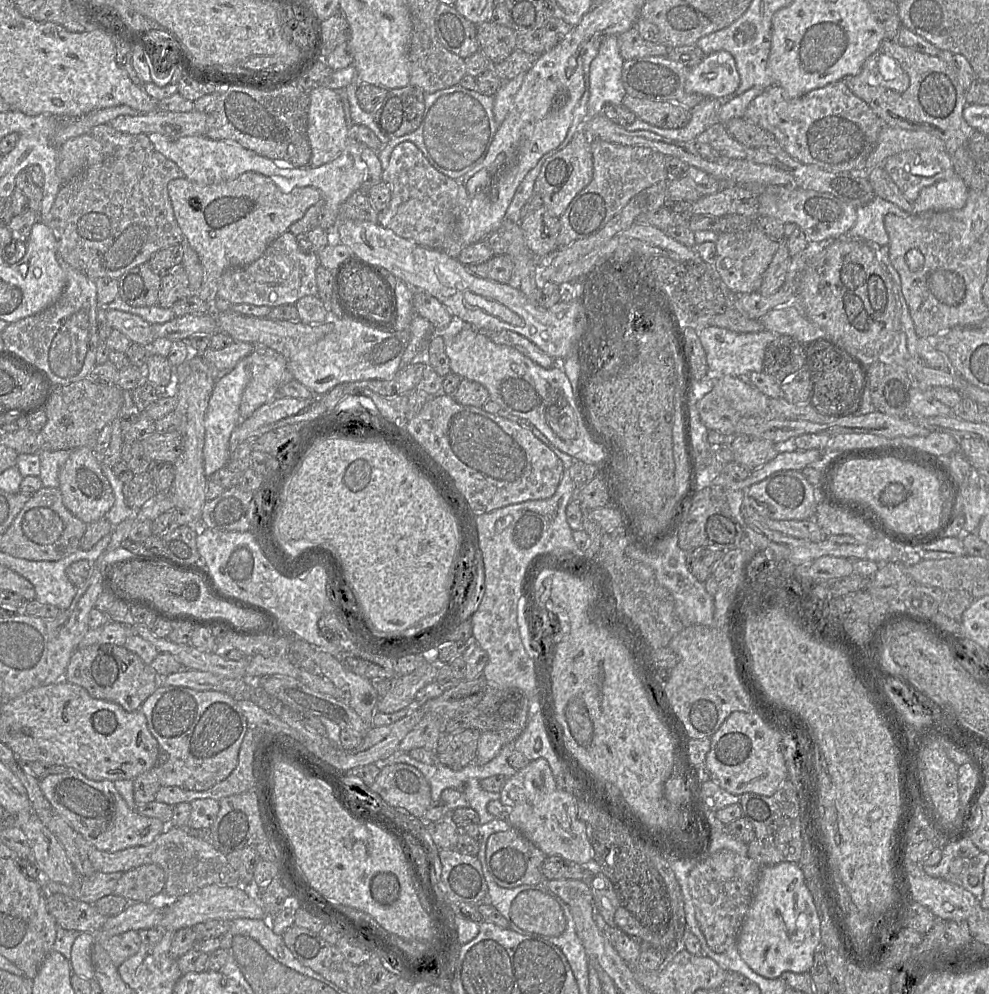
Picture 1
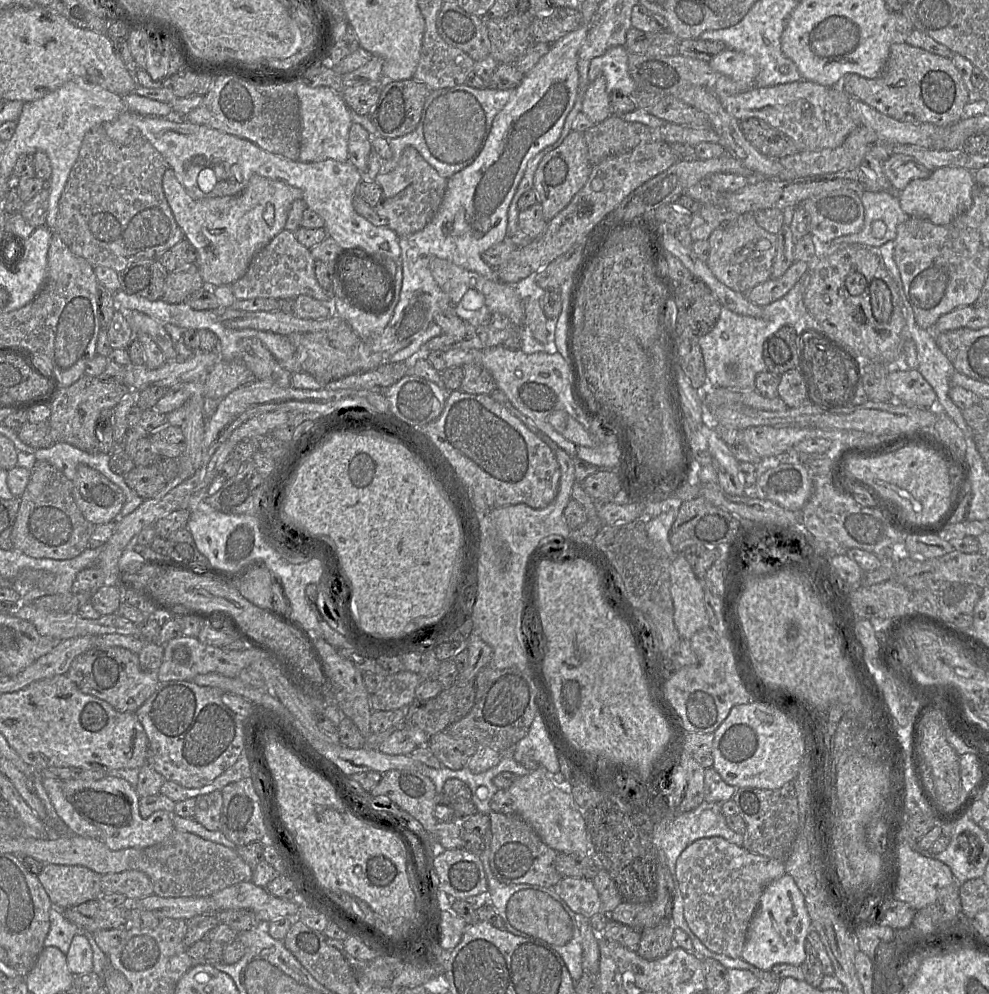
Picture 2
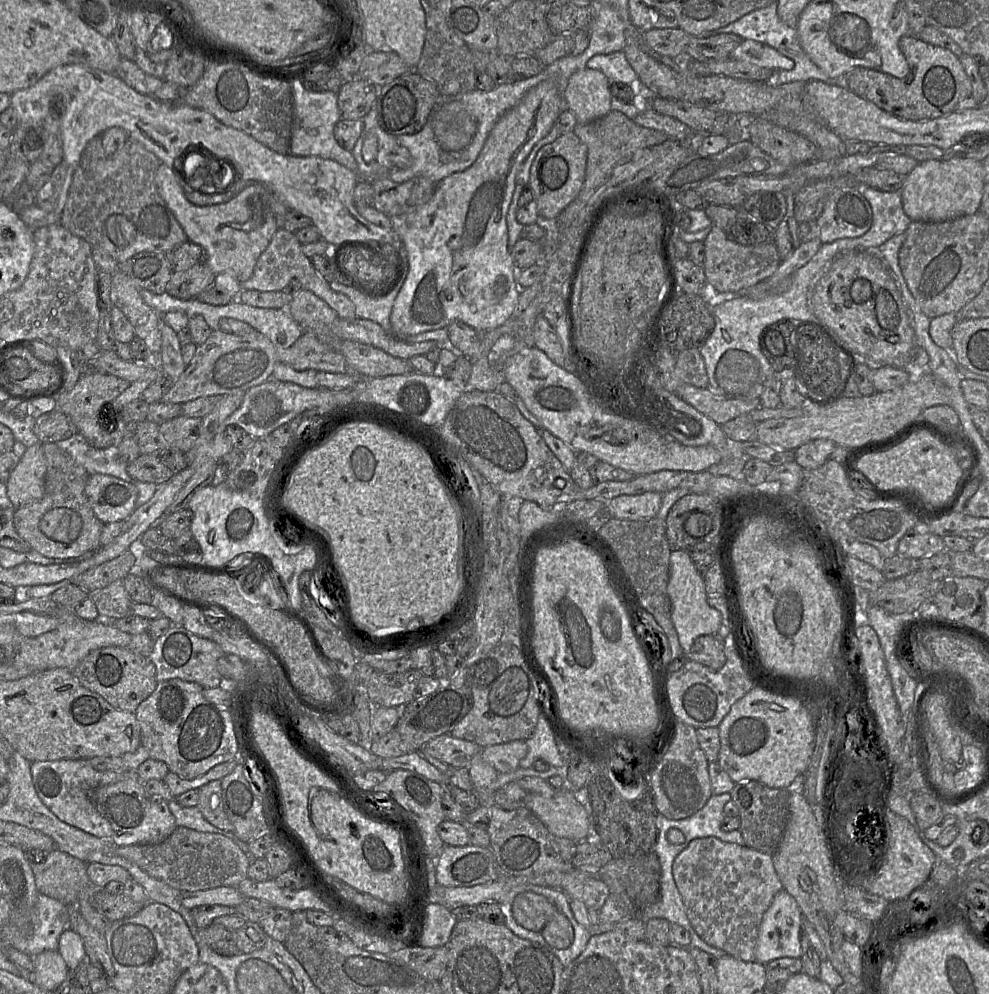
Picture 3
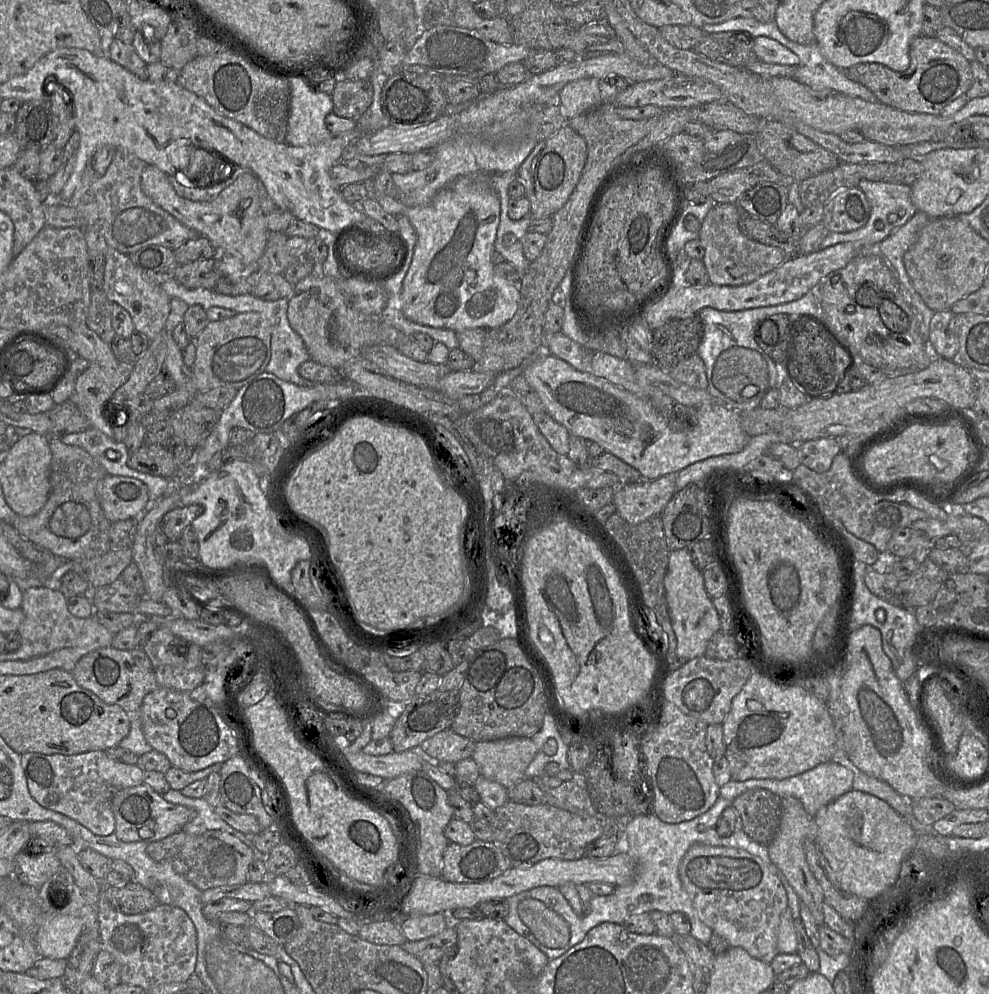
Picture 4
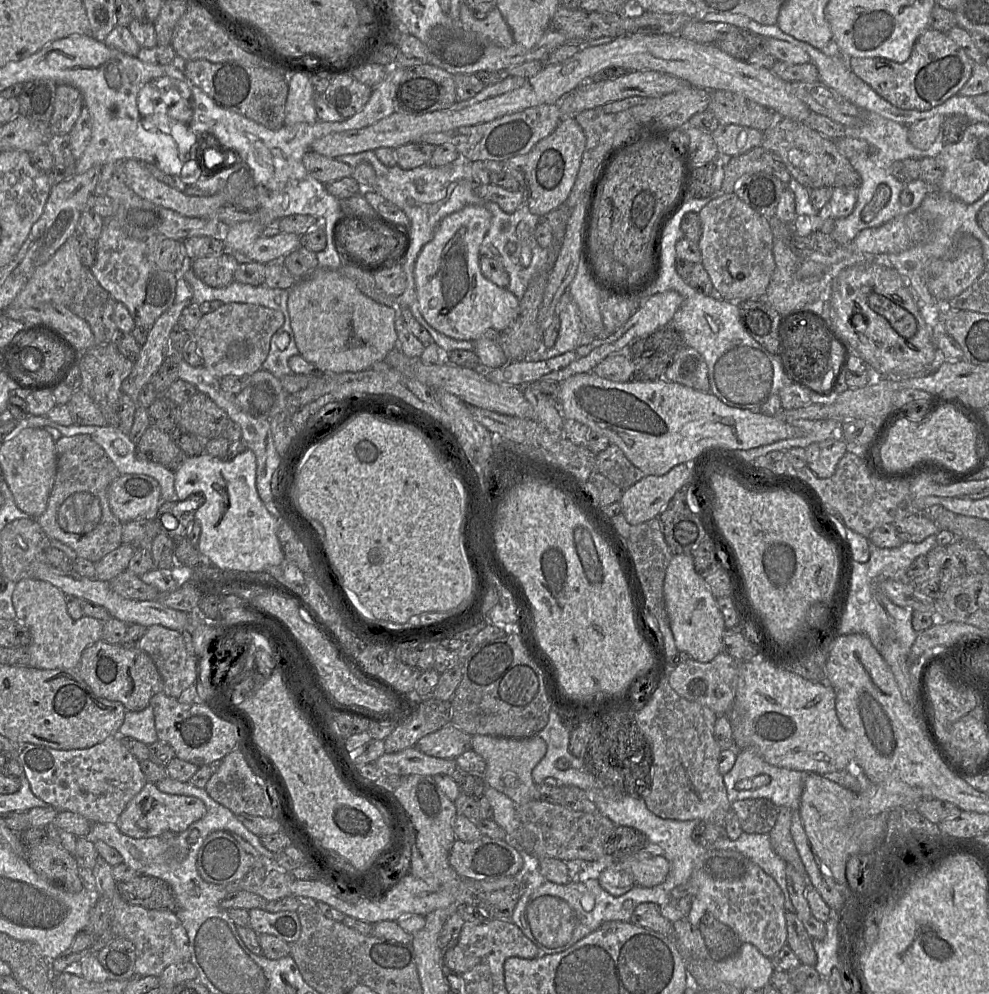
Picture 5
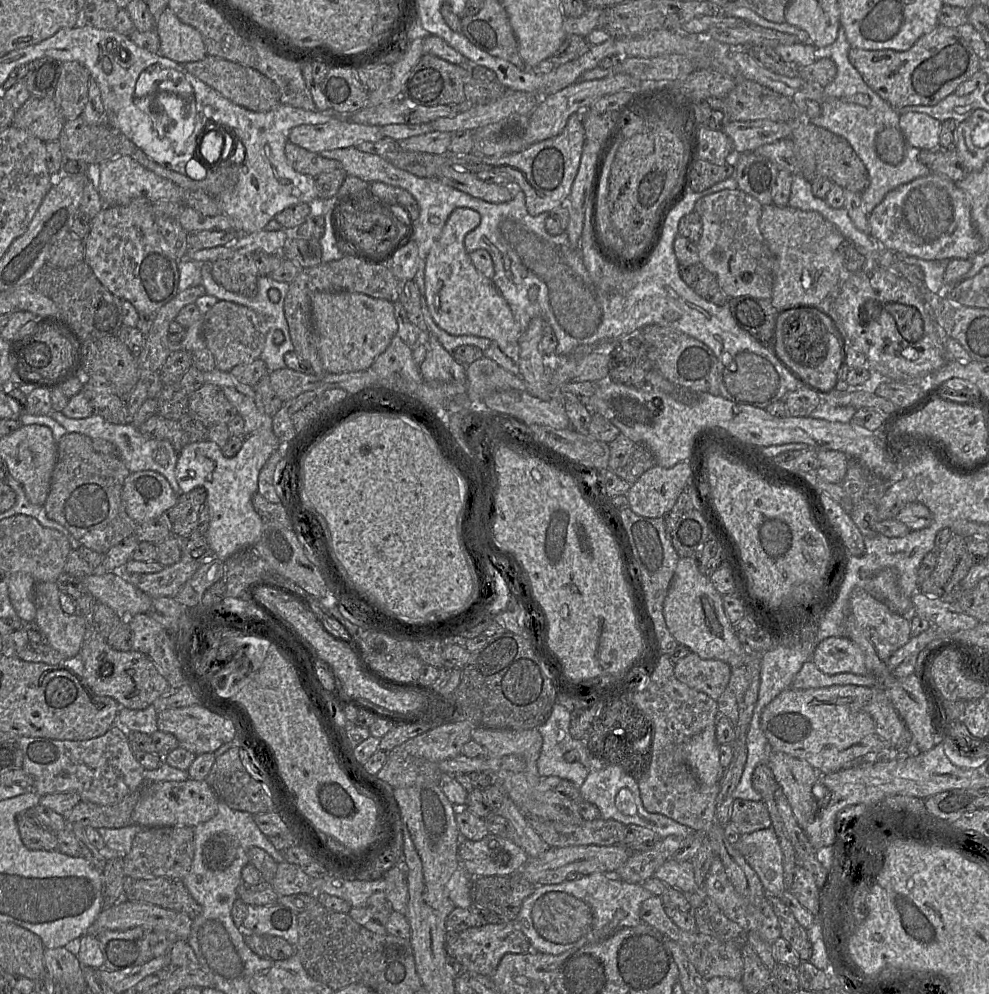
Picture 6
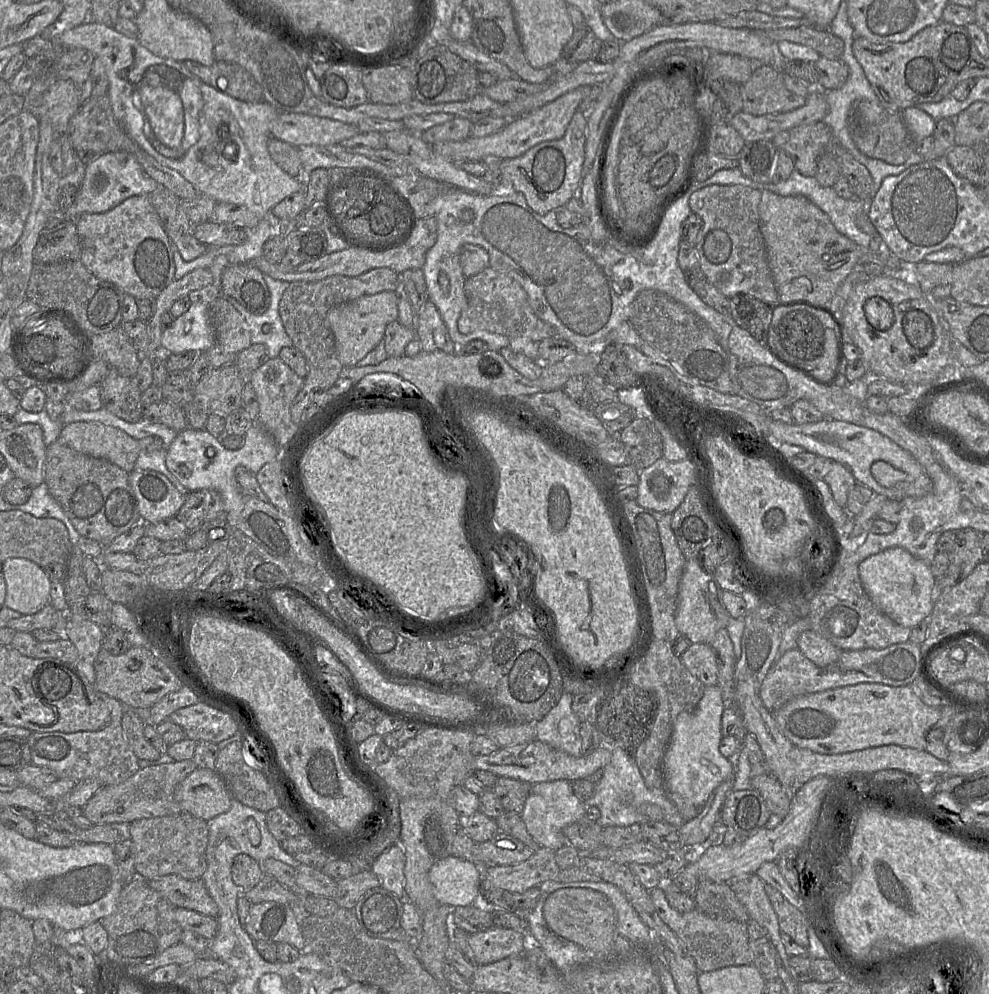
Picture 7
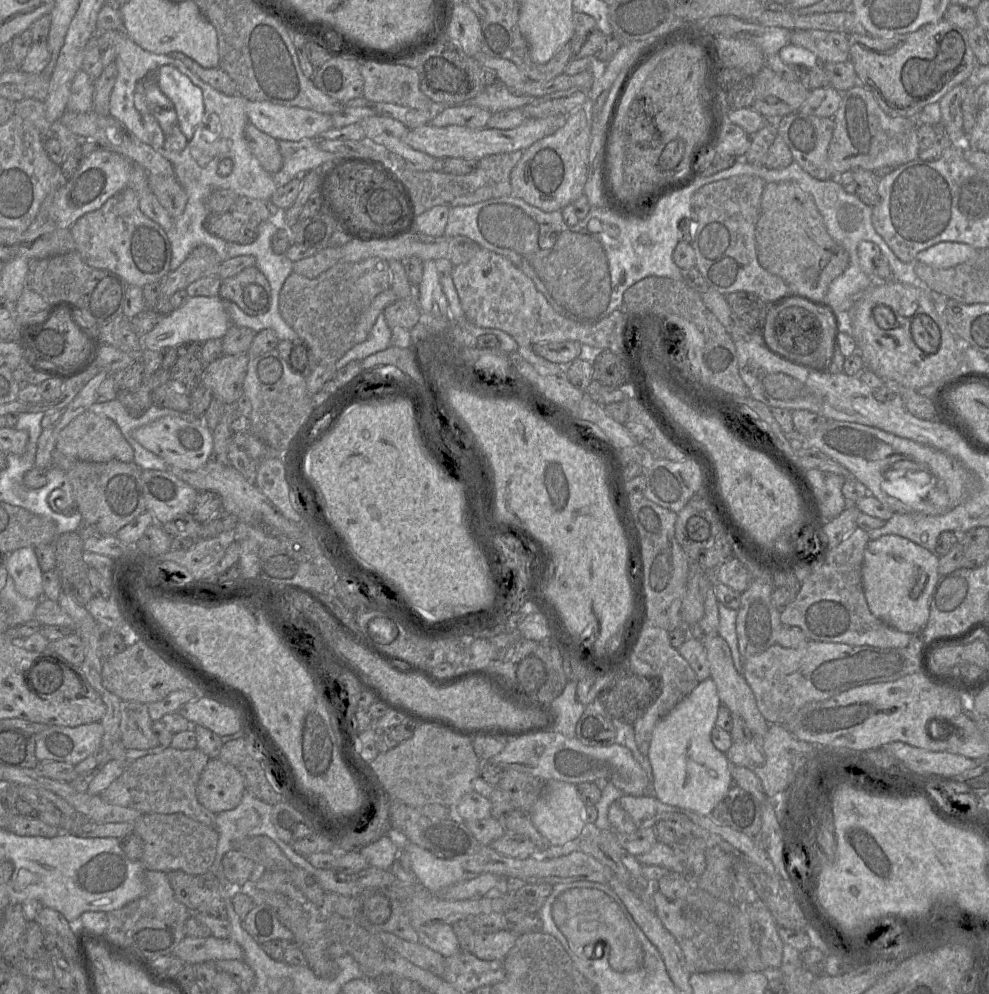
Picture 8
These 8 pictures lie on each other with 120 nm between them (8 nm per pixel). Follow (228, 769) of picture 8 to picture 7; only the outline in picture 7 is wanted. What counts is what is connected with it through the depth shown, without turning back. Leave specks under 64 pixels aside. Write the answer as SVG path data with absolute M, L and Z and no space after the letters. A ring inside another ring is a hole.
M196 768L178 784L174 799L182 812L208 821L230 809L232 795L215 770Z

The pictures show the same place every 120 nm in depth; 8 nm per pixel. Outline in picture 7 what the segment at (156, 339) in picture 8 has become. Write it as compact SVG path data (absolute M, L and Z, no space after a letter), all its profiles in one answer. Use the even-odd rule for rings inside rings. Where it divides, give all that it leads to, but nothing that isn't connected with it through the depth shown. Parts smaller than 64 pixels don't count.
M192 303L186 313L164 329L161 344L164 353L185 351L203 353L216 345L216 337L210 322L209 305Z

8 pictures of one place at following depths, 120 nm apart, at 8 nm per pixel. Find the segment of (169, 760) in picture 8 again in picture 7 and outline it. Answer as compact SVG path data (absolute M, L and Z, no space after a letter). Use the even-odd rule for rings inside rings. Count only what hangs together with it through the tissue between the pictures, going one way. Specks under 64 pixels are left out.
M193 758L140 768L134 775L119 784L102 786L81 812L93 825L130 824L139 819L179 814L182 809L174 799L175 789L196 768Z

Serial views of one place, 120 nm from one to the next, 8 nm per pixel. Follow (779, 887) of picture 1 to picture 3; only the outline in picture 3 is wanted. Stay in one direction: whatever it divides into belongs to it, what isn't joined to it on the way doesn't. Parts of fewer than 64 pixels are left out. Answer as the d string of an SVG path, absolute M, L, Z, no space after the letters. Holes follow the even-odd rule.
M784 889L773 898L763 914L755 948L755 961L766 965L769 961L782 958L801 958L800 934L803 914L796 900Z

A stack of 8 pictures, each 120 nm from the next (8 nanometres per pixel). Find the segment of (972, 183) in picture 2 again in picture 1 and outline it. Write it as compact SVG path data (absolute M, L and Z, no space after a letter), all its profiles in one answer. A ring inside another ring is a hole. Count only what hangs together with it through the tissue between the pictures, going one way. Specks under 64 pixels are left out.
M954 174L921 190L913 202L913 213L926 211L959 210L966 204L969 189L964 181Z

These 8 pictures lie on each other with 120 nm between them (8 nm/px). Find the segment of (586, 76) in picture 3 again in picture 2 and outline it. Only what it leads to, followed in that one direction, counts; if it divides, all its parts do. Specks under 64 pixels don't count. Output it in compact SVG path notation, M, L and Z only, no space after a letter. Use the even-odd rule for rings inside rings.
M596 77L584 94L581 112L584 113L594 124L605 121L612 115L610 94L606 90L605 77Z

